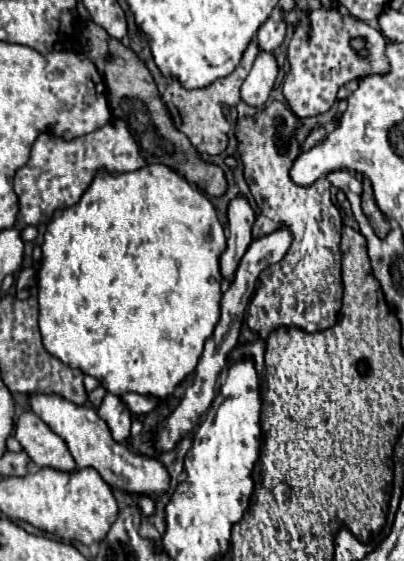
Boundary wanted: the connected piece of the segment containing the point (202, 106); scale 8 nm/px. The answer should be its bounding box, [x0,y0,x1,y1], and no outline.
[162,40,258,156]

